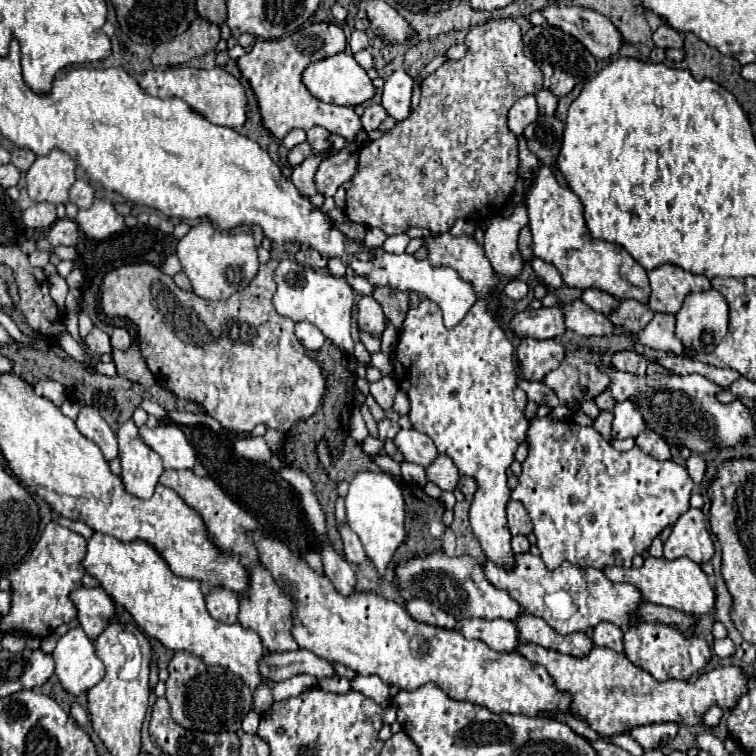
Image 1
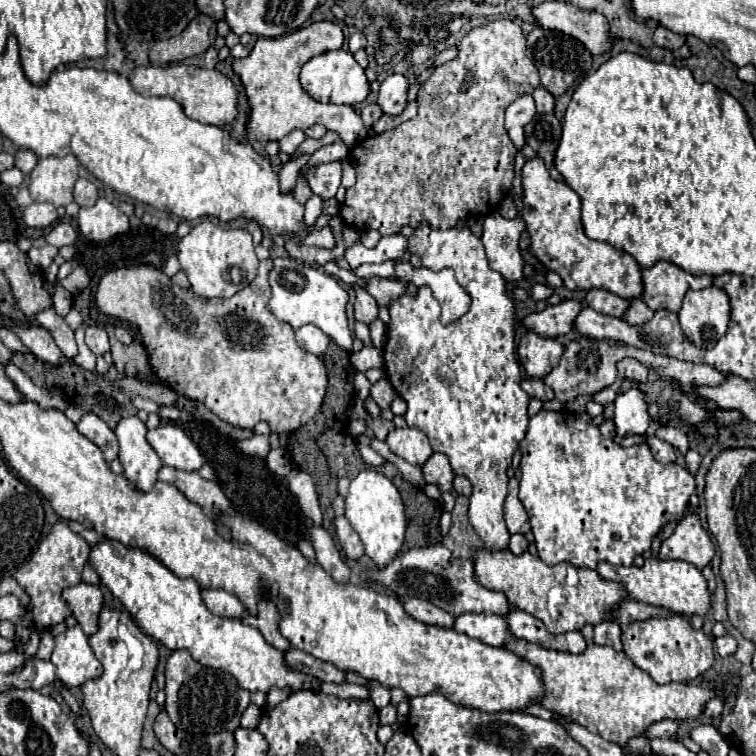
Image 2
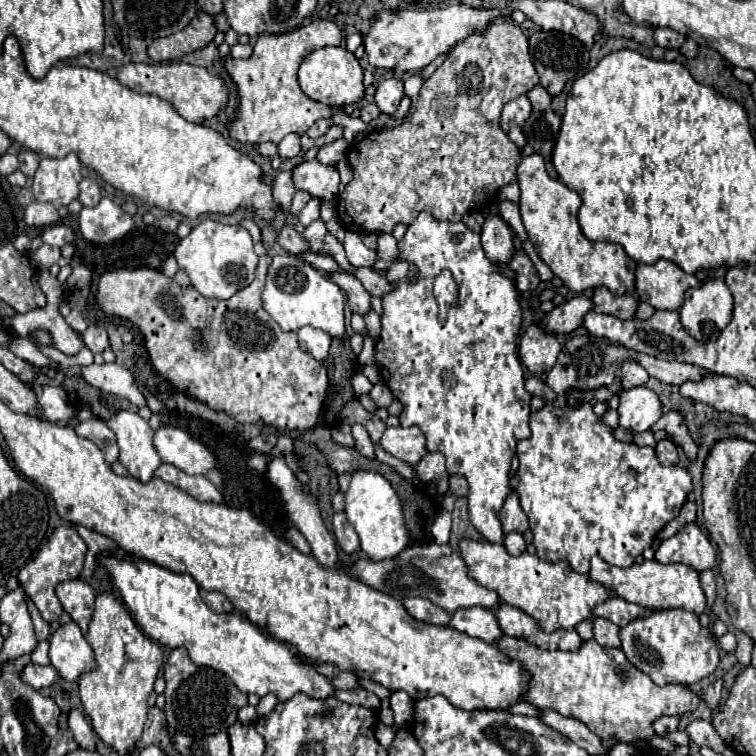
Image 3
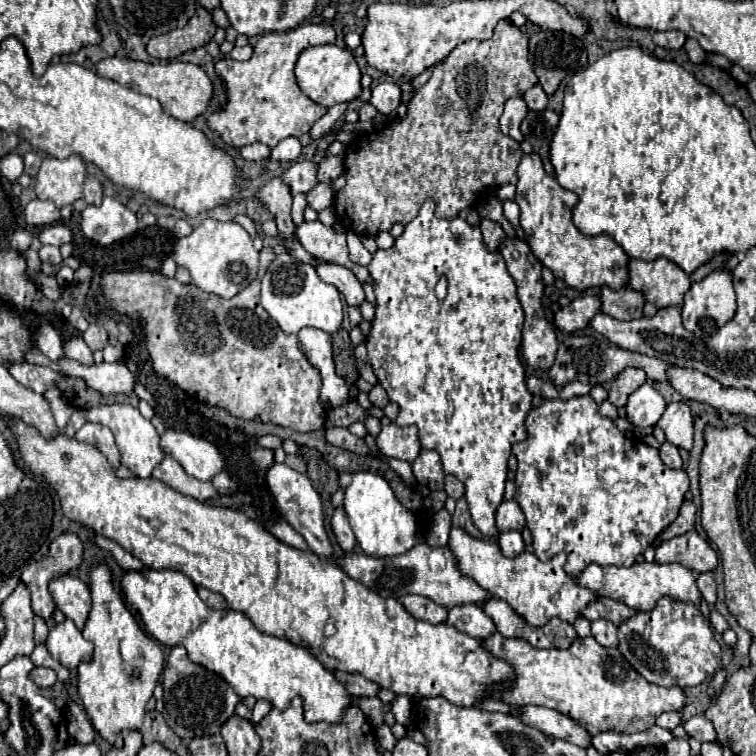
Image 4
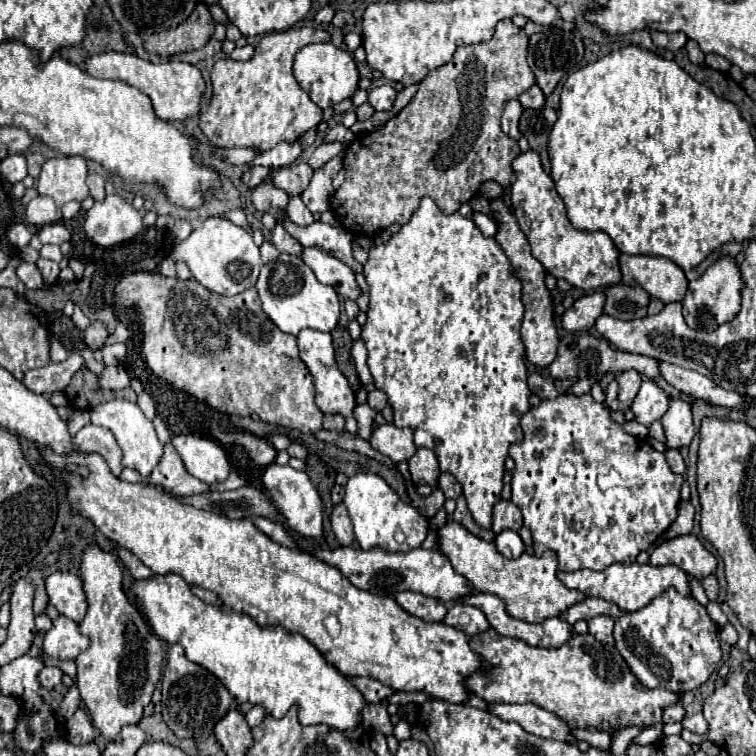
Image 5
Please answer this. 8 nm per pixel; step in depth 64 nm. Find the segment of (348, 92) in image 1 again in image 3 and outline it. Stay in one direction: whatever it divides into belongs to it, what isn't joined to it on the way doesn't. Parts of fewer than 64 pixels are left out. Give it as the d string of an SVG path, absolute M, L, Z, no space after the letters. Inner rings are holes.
M328 46L314 50L304 58L298 70L300 88L306 96L310 96L316 102L328 104L328 106L346 106L354 104L364 96L364 84L362 84L362 66L354 58L352 52L348 52L342 46Z

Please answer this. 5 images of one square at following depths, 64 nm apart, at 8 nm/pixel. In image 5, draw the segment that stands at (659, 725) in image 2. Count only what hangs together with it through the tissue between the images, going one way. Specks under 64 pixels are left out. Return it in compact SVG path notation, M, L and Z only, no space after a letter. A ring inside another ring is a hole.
M678 702L678 704L670 706L670 708L666 708L664 714L662 714L662 722L682 722L682 718L684 718L682 702Z

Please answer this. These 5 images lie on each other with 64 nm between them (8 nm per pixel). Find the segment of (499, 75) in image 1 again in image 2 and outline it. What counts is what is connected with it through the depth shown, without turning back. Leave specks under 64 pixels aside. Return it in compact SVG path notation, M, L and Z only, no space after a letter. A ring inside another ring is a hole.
M492 20L472 28L458 46L458 56L438 66L418 90L418 114L390 132L366 138L350 150L356 184L346 190L340 216L358 230L380 230L382 236L398 234L404 226L428 224L430 228L454 228L458 220L488 216L510 194L514 180L516 146L504 128L504 110L522 94L540 86L538 68L526 58L526 38L518 22Z

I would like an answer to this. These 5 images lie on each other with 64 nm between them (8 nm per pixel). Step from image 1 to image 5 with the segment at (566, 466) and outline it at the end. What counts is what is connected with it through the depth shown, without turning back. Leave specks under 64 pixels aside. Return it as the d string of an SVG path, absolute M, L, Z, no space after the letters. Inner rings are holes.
M560 394L554 400L542 400L540 406L530 408L524 416L522 416L522 430L524 430L524 440L520 444L512 444L510 446L510 456L516 462L516 468L512 472L512 502L522 510L524 514L524 524L530 528L532 532L532 540L534 540L534 554L542 556L546 550L552 550L558 554L558 566L562 572L576 572L582 568L590 568L590 570L606 570L610 564L620 562L620 564L632 564L636 560L636 556L642 550L648 550L658 536L664 534L664 530L668 530L668 526L676 520L678 514L678 502L680 502L680 488L684 484L684 476L682 474L674 474L662 452L654 450L650 444L646 444L646 440L634 438L630 434L626 434L622 430L620 424L616 424L606 406L596 402L590 394L584 396L574 396L574 394ZM560 464L570 464L570 474L562 474L560 472Z

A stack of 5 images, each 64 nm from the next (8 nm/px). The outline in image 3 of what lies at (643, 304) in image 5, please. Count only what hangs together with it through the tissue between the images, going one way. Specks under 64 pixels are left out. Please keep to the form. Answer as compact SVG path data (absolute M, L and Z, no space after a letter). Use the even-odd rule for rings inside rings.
M600 286L594 290L594 296L592 296L592 302L594 302L594 310L596 312L602 312L602 314L610 314L610 316L616 316L620 320L630 320L634 318L636 314L636 308L638 308L638 298L634 294L624 294L624 296L618 296L618 294L612 294L608 288Z

